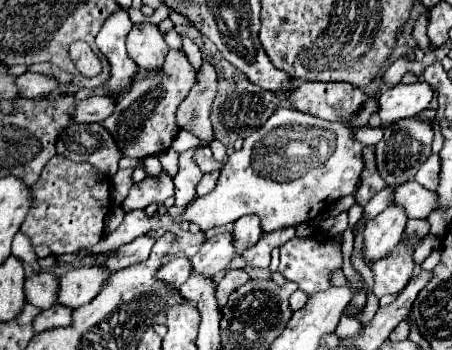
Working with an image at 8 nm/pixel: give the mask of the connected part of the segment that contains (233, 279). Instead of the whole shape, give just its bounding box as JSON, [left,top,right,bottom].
[216,269,250,309]

